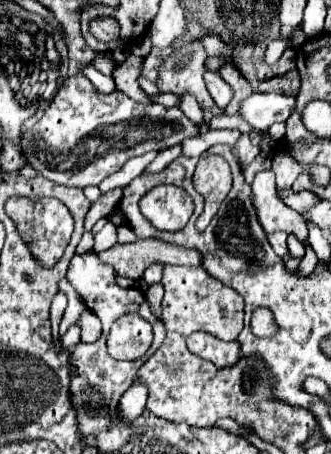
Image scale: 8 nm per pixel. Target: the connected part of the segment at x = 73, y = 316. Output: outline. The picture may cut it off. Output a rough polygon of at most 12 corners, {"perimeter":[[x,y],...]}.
{"perimeter":[[66,279],[60,290],[68,299],[59,325],[62,337],[87,307],[82,297]]}

